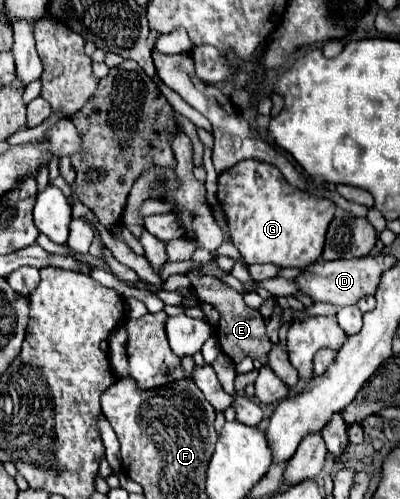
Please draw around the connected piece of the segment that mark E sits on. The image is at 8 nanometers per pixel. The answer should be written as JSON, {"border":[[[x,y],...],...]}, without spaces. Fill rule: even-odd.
{"border":[[[188,272],[186,276],[190,278],[192,290],[194,290],[198,302],[210,304],[220,314],[220,326],[216,330],[216,336],[218,336],[218,342],[220,342],[220,348],[224,350],[224,354],[230,356],[234,364],[242,362],[244,358],[260,360],[262,364],[266,364],[266,358],[268,358],[268,352],[270,352],[272,344],[270,344],[270,340],[266,336],[266,324],[264,324],[264,318],[260,316],[260,312],[250,308],[250,306],[246,306],[242,294],[236,292],[234,288],[226,286],[216,276],[198,274],[198,272]]]}

